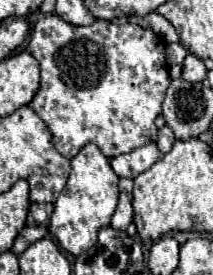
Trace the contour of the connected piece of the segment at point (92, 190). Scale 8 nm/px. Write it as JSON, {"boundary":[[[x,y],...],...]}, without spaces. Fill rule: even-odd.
{"boundary":[[[87,143],[73,159],[71,159],[71,175],[67,179],[65,189],[55,201],[55,209],[51,215],[49,231],[57,237],[61,247],[71,255],[81,255],[97,243],[97,229],[107,227],[117,207],[119,199],[119,177],[111,169],[109,159],[99,151],[95,143]]]}

